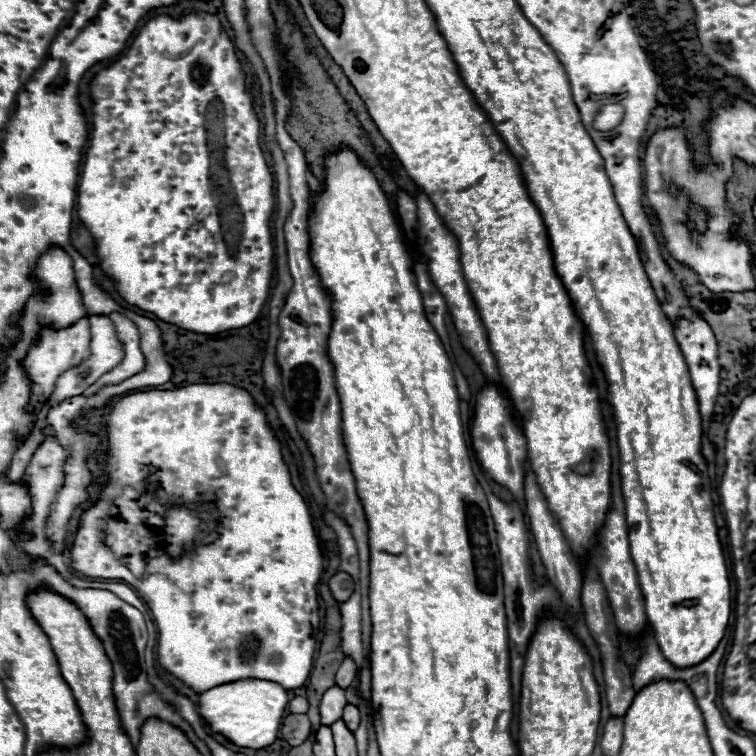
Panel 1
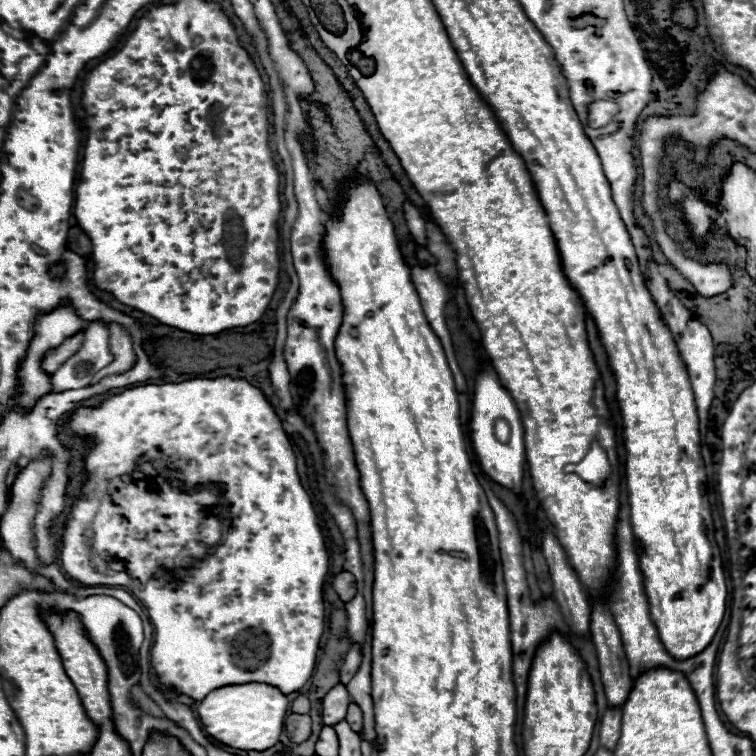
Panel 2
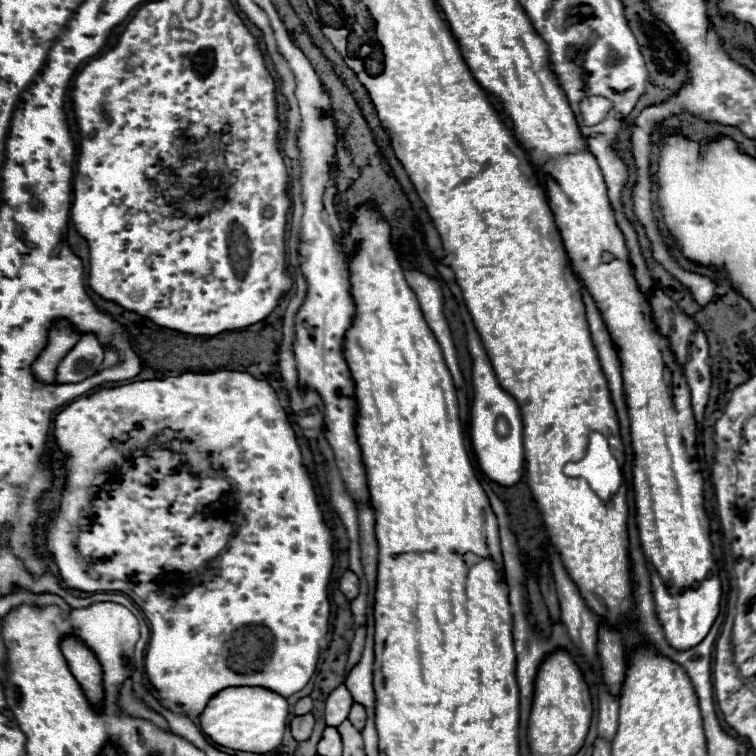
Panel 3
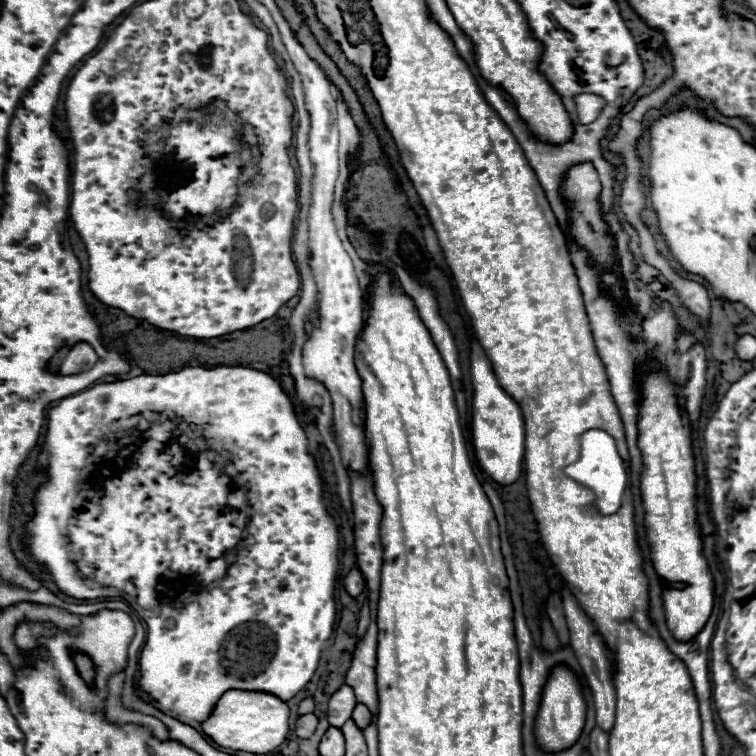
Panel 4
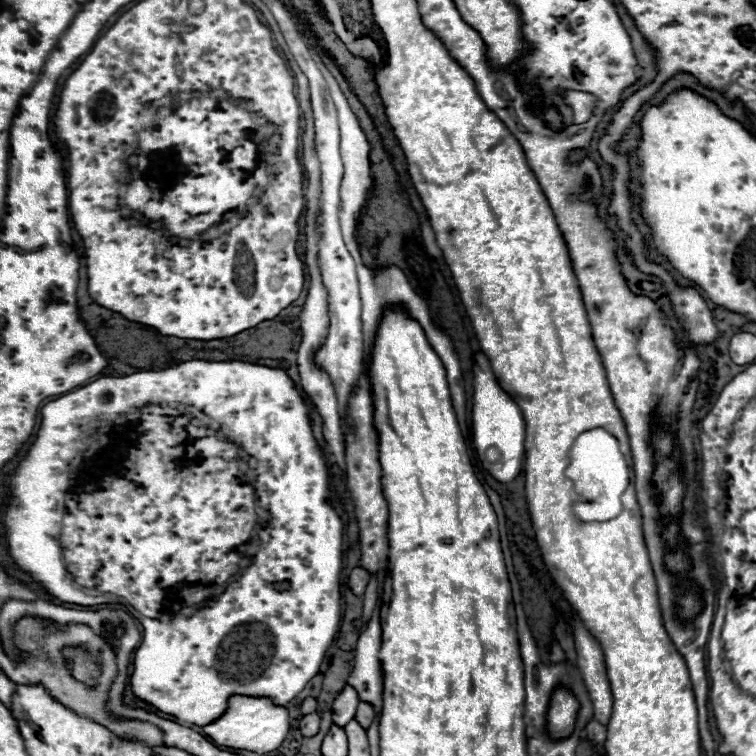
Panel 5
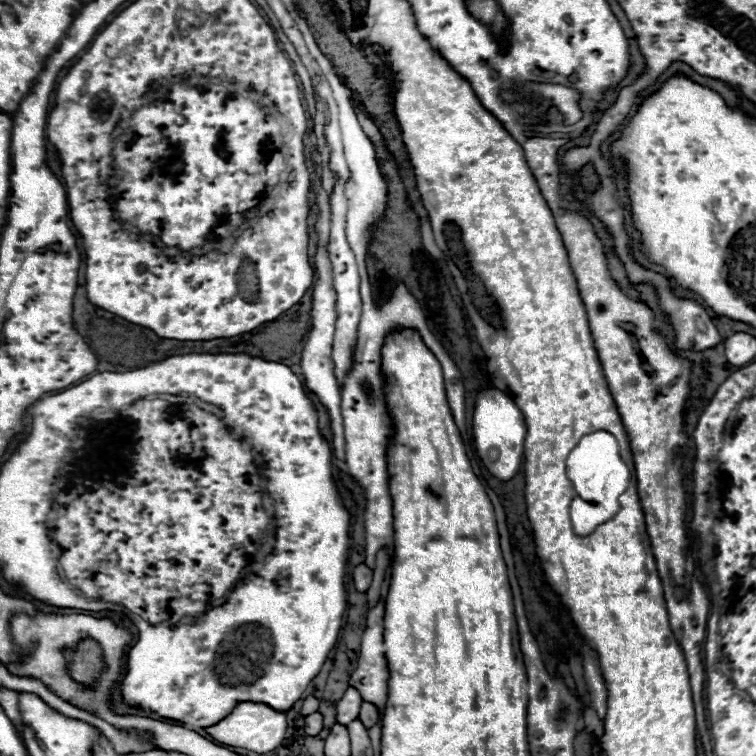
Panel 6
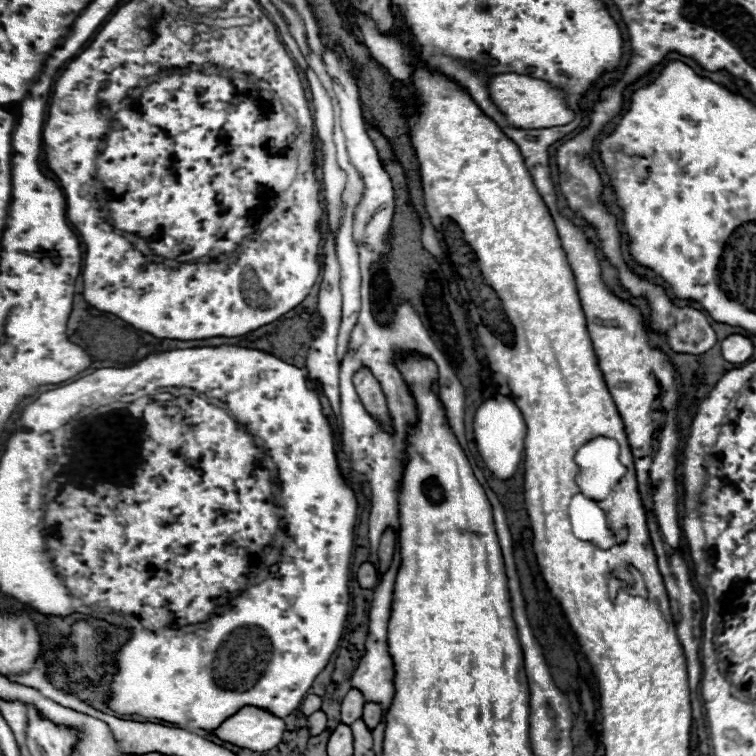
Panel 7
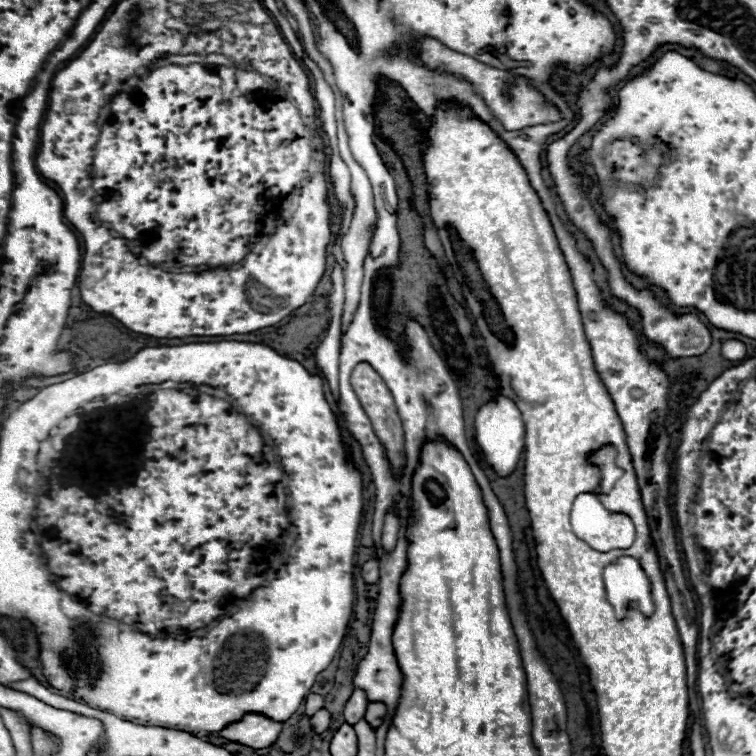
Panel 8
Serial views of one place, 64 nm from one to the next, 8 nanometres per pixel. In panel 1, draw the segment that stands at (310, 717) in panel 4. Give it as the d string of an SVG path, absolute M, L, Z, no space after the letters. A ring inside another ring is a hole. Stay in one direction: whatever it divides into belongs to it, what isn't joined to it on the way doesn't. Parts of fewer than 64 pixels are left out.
M288 714L280 728L284 740L292 746L300 746L310 736L310 718L306 714Z

